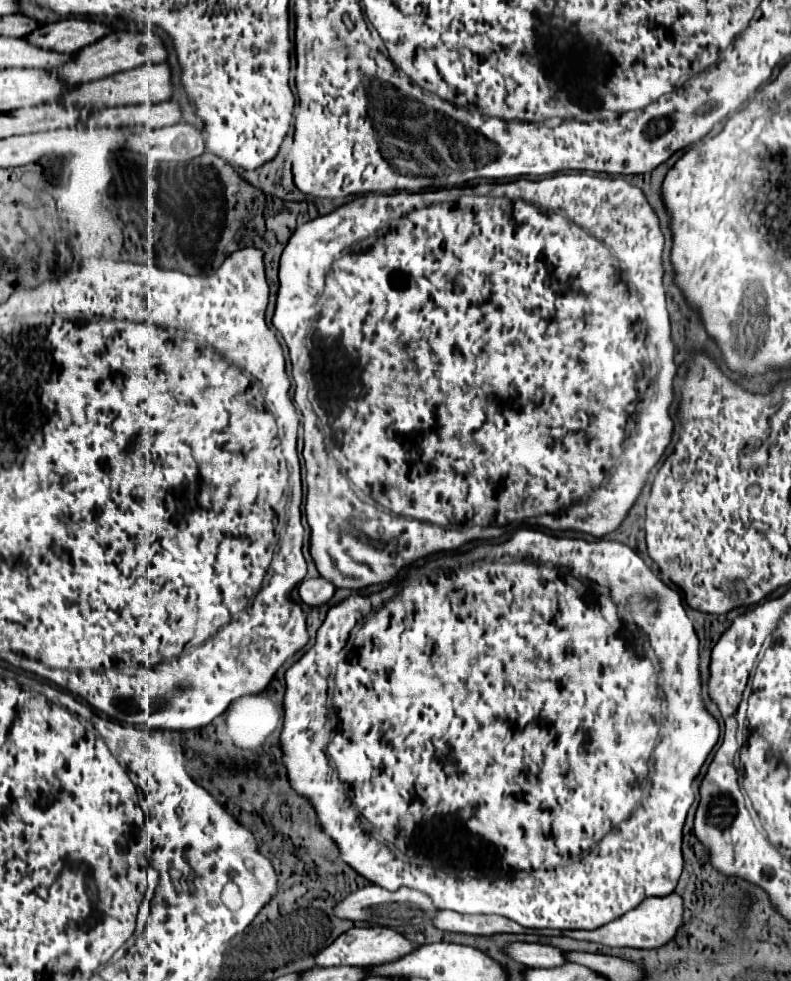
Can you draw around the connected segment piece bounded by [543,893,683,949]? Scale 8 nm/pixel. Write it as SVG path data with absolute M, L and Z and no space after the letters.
M671 893L667 897L649 897L643 901L641 907L623 915L623 919L615 919L593 931L543 931L543 935L565 935L583 941L597 941L609 947L655 949L655 947L663 947L663 943L669 943L675 937L675 931L681 927L681 923L683 923L683 899L681 895Z

